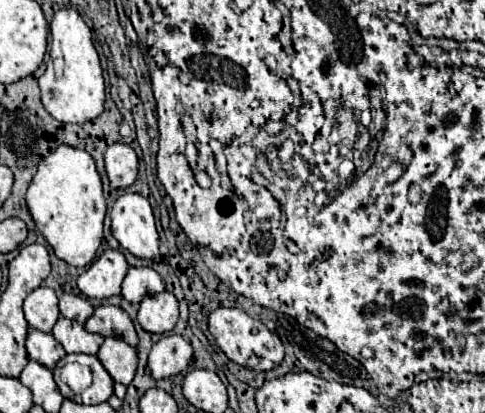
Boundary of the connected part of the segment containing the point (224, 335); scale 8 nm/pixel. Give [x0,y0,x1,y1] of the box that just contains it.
[209,308,283,370]

